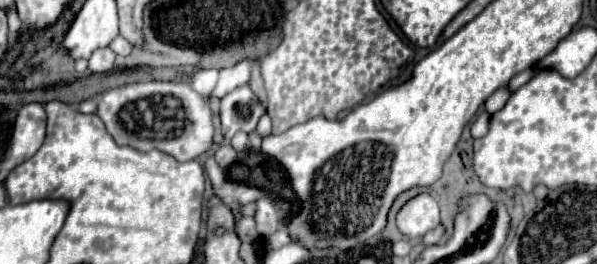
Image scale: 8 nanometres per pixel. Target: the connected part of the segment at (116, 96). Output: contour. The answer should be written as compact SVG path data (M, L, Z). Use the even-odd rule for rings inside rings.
M138 82L138 84L126 84L114 90L104 92L98 98L98 110L96 114L102 118L106 130L118 144L128 144L136 150L162 150L170 156L174 156L180 162L194 160L198 156L208 154L214 138L214 124L212 124L212 112L208 106L208 100L192 90L186 82Z

